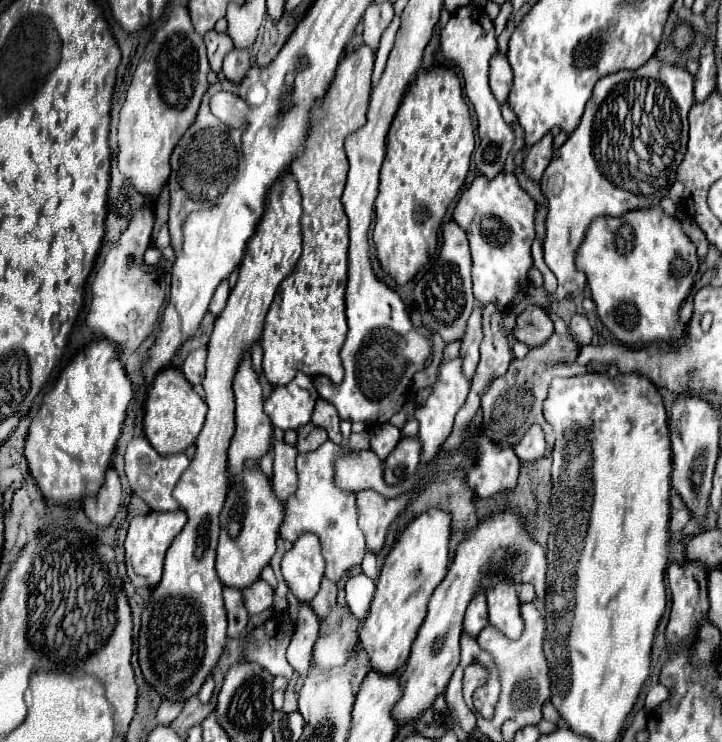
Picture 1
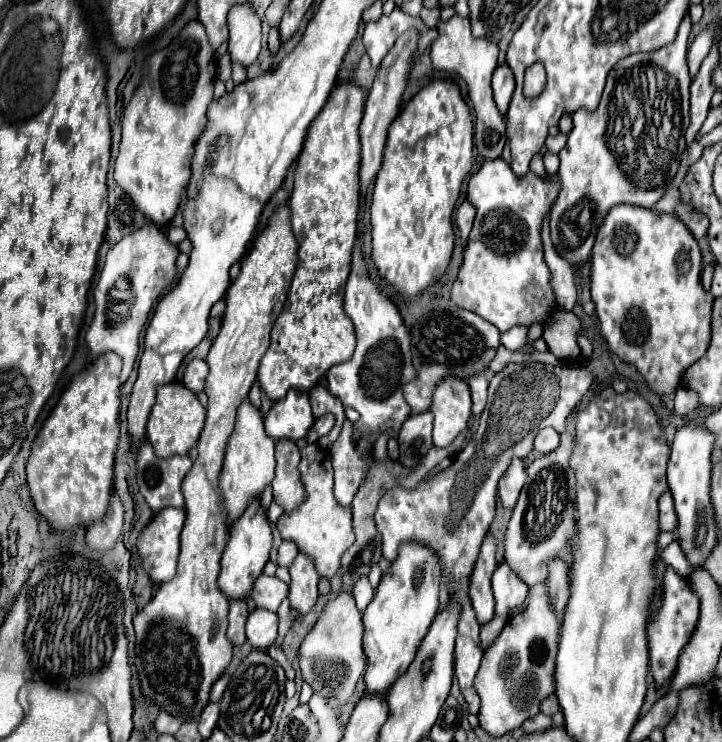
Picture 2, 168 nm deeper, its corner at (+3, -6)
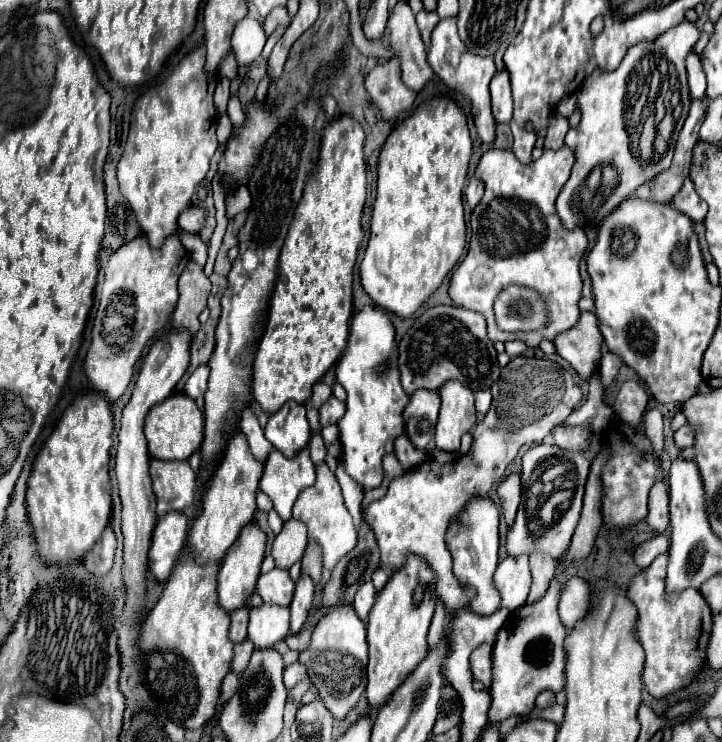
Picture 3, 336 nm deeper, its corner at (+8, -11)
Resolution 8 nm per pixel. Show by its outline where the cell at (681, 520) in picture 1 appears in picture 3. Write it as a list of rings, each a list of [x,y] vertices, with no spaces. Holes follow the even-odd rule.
[[[659,481],[649,493],[649,515],[647,523],[653,533],[667,533],[669,529],[669,507],[667,507],[667,483]]]

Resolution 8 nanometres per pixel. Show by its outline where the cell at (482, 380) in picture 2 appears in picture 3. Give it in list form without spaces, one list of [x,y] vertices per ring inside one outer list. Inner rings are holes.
[[[475,391],[475,409],[479,415],[485,415],[491,405],[491,393],[489,391]]]

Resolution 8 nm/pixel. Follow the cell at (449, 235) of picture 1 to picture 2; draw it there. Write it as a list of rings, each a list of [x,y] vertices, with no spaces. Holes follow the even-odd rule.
[[[464,200],[464,202],[458,206],[458,210],[456,210],[454,222],[456,222],[456,226],[458,226],[458,230],[460,230],[460,234],[462,234],[464,240],[466,240],[468,234],[470,234],[474,214],[476,214],[476,210],[474,210],[474,204],[472,204],[470,200]]]

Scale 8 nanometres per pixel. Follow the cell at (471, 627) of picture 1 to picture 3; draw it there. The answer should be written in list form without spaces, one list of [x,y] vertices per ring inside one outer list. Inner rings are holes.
[[[473,499],[461,517],[449,525],[447,531],[447,545],[453,555],[453,573],[465,585],[473,585],[477,591],[475,599],[471,601],[471,611],[477,615],[493,615],[499,609],[499,593],[493,585],[493,571],[497,567],[497,549],[499,549],[499,509],[493,501],[487,499]]]

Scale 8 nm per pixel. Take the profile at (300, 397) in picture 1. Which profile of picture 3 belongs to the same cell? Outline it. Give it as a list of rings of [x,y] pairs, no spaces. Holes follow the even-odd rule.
[[[287,401],[277,413],[273,413],[265,425],[267,441],[281,453],[293,455],[299,449],[305,449],[309,443],[309,423],[305,407],[295,401]]]

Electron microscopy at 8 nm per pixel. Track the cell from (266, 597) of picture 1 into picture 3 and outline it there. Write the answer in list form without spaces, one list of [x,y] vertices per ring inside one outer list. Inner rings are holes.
[[[273,569],[265,575],[259,575],[259,581],[257,581],[257,593],[261,595],[263,603],[269,603],[269,605],[287,607],[291,603],[293,589],[295,589],[295,583],[291,581],[289,571],[283,571],[283,569]]]

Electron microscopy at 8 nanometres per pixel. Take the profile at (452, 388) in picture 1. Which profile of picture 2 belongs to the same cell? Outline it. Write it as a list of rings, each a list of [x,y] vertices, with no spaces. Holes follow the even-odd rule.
[[[446,378],[434,390],[432,406],[434,412],[434,446],[444,448],[454,442],[454,438],[468,428],[472,416],[470,388],[458,378]]]

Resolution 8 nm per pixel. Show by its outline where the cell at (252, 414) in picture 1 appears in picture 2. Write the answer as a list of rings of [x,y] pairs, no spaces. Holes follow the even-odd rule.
[[[246,400],[238,408],[236,426],[234,426],[234,432],[228,440],[224,466],[220,470],[220,494],[222,494],[222,508],[226,512],[228,526],[236,518],[240,518],[242,512],[246,510],[248,502],[256,500],[262,494],[262,490],[272,482],[274,466],[276,466],[276,462],[274,462],[274,438],[266,434],[264,418],[258,412],[258,408],[254,408],[250,404],[250,400]]]

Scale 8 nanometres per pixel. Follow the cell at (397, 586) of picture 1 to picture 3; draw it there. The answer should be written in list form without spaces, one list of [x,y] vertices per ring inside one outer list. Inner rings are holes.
[[[411,555],[401,571],[409,583],[389,583],[379,593],[369,611],[367,619],[367,643],[369,643],[369,665],[367,665],[367,699],[371,707],[381,707],[389,695],[405,681],[405,677],[417,667],[427,655],[427,629],[437,607],[435,575],[429,565],[417,555]]]

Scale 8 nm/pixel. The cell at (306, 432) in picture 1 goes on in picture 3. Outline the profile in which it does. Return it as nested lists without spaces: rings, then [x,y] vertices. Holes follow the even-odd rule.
[[[331,397],[331,399],[319,409],[319,415],[321,415],[319,423],[321,423],[321,427],[337,423],[337,421],[343,417],[343,413],[345,413],[345,403],[341,403],[341,401],[337,401],[335,397]]]

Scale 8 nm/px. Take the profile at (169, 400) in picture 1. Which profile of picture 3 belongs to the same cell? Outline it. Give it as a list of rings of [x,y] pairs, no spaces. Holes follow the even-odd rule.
[[[173,393],[163,403],[149,409],[145,417],[145,437],[149,439],[149,453],[155,459],[189,459],[189,455],[197,451],[203,441],[203,413],[195,405],[195,401],[189,399],[185,393]]]

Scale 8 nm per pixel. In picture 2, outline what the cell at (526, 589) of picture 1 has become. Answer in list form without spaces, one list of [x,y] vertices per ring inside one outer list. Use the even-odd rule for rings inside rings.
[[[566,432],[558,450],[552,454],[542,454],[530,466],[526,466],[528,478],[504,536],[504,560],[528,584],[546,582],[548,562],[554,560],[558,552],[570,544],[576,532],[576,476],[570,468],[570,454],[574,450],[574,444],[574,436]]]

